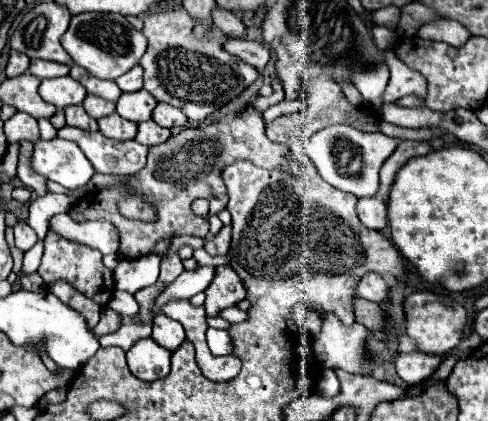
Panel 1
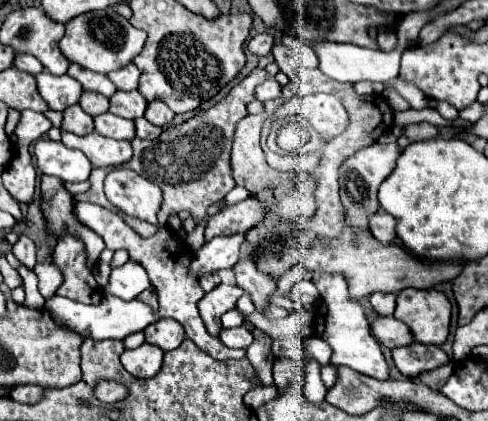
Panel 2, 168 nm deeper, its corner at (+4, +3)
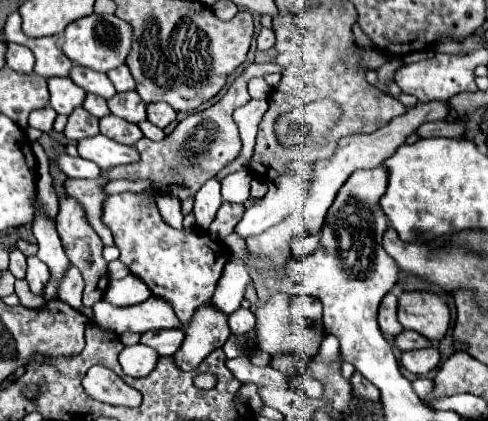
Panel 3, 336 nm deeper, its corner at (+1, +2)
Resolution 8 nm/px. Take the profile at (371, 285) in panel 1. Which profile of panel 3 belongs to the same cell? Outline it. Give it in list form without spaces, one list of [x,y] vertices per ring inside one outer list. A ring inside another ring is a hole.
[[[387,292],[381,300],[381,306],[379,306],[379,328],[385,332],[385,334],[399,334],[403,330],[403,326],[399,324],[397,320],[397,294],[395,292]]]

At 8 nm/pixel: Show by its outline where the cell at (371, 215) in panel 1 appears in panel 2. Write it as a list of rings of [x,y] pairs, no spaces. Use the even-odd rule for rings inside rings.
[[[378,211],[374,217],[370,217],[370,233],[384,245],[394,243],[396,239],[396,221],[384,211]]]

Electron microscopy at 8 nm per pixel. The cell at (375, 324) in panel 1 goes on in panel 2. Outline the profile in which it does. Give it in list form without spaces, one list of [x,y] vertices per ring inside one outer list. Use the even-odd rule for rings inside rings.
[[[378,317],[372,323],[372,335],[388,349],[396,349],[396,347],[404,347],[404,345],[414,343],[410,329],[394,317]]]

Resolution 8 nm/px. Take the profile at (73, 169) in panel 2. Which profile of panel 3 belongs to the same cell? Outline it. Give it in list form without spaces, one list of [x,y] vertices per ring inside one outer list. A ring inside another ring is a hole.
[[[57,154],[55,156],[55,166],[67,174],[69,178],[99,178],[101,168],[93,164],[91,160],[83,160],[81,156],[69,156],[69,154]]]

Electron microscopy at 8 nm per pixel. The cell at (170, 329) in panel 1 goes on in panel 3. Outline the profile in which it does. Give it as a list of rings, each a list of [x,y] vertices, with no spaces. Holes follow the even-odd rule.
[[[181,328],[177,330],[153,330],[153,332],[145,332],[141,336],[141,342],[145,346],[151,346],[153,350],[159,352],[159,356],[173,356],[181,342],[183,342],[185,334]]]

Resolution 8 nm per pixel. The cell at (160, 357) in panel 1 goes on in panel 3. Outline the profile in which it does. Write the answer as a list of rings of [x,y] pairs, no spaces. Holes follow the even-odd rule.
[[[135,344],[129,348],[123,348],[119,354],[119,362],[123,366],[123,372],[127,376],[147,376],[155,370],[159,360],[159,354],[153,348],[147,348],[145,344]]]

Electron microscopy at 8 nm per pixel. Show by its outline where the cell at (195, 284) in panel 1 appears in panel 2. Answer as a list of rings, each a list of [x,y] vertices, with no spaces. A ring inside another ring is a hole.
[[[246,233],[236,235],[222,235],[214,237],[204,243],[202,249],[194,253],[194,261],[190,265],[190,271],[196,277],[202,277],[212,271],[220,269],[232,269],[236,261],[240,259],[240,245],[246,241]]]

